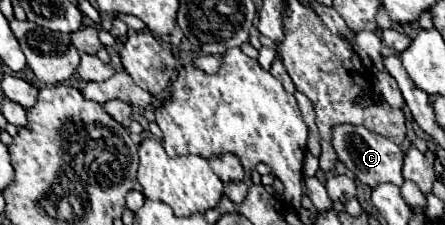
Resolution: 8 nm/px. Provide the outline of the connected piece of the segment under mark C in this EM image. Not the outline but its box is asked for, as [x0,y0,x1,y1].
[333,124,405,188]

